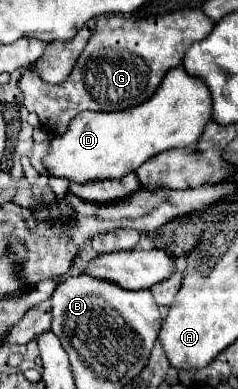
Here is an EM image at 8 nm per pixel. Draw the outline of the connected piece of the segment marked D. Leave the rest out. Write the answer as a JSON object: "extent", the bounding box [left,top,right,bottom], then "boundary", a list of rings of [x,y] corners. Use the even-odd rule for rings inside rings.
{"extent":[44,65,210,183],"boundary":[[[178,65],[164,75],[158,91],[144,103],[124,111],[84,111],[74,117],[68,131],[64,135],[56,135],[50,141],[44,163],[52,175],[60,175],[80,183],[90,179],[122,177],[166,149],[190,147],[198,143],[210,119],[210,89],[202,79],[192,77],[182,65]]]}

